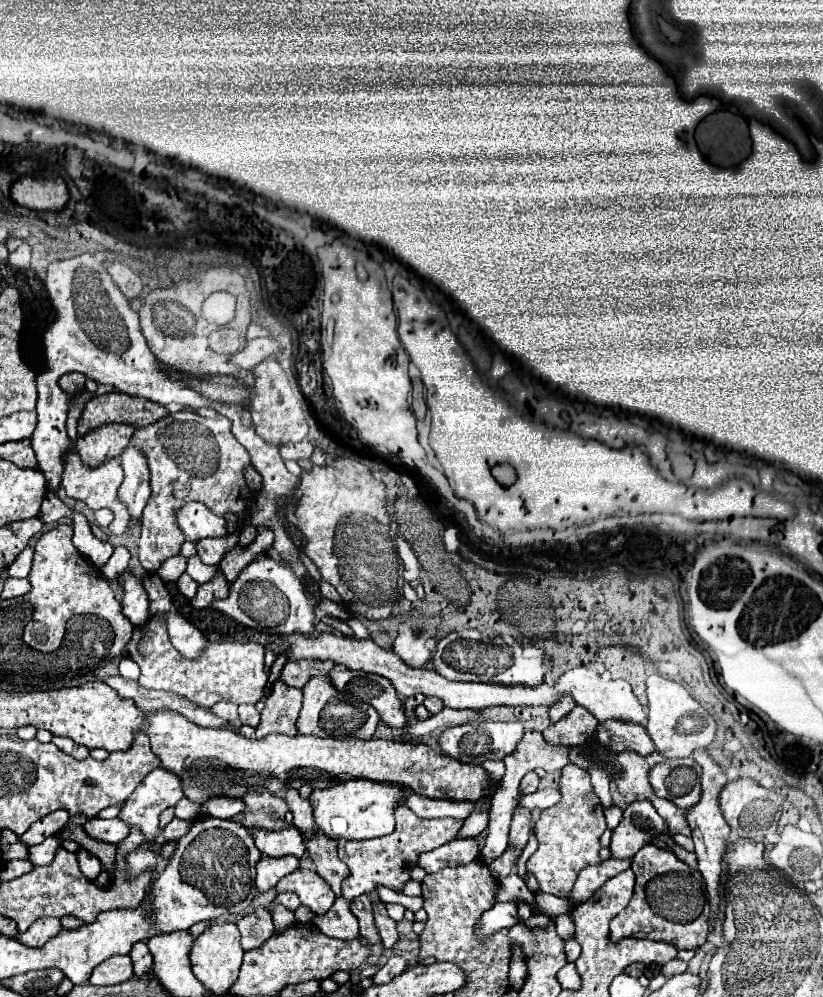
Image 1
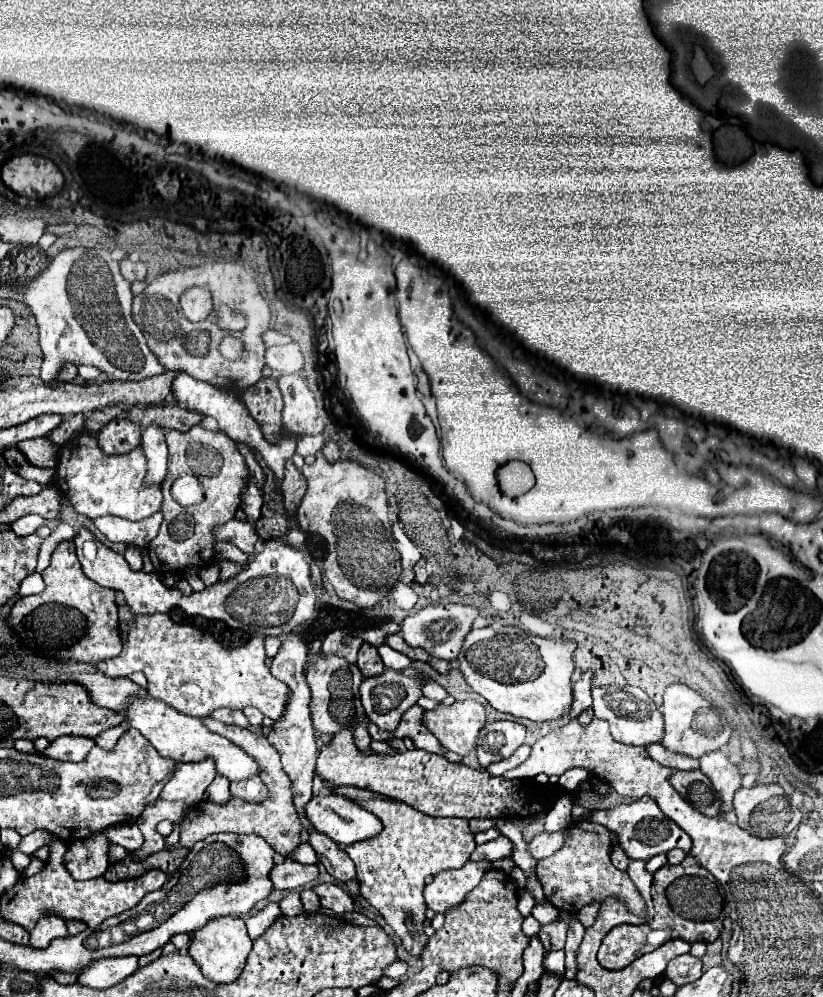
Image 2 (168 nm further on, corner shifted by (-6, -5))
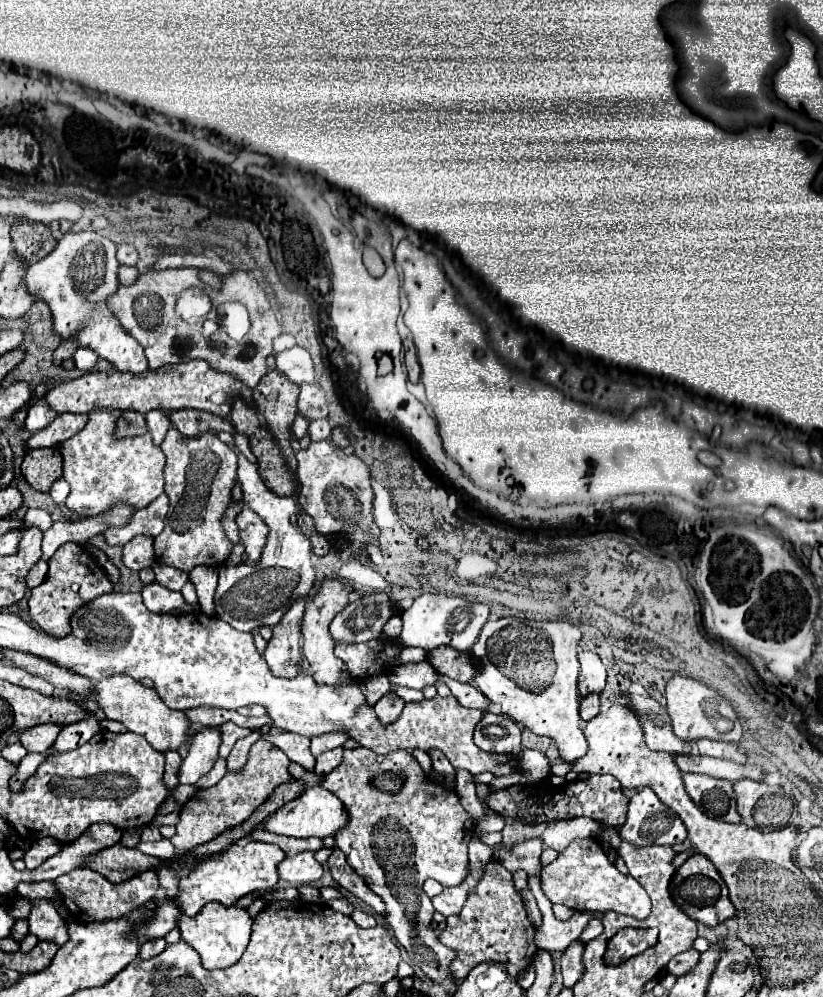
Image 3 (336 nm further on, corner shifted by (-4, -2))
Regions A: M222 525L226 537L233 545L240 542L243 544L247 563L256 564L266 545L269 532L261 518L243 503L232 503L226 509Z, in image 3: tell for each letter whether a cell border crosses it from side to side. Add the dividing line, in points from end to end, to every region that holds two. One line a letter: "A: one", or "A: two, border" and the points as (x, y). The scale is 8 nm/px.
A: two, border (243, 505), (234, 519), (241, 541)

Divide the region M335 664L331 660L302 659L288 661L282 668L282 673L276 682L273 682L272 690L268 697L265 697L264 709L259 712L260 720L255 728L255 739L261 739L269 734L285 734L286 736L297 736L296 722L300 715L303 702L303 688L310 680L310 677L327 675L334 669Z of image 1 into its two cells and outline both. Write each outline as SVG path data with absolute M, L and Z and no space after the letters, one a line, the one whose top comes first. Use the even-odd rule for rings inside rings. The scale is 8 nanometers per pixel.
M331 660L288 661L282 668L279 680L288 686L293 686L293 688L303 689L310 677L327 675L334 667L336 666Z
M279 679L275 681L270 694L264 699L264 709L259 712L261 717L255 728L255 739L269 734L298 735L296 722L302 708L303 689L288 686Z

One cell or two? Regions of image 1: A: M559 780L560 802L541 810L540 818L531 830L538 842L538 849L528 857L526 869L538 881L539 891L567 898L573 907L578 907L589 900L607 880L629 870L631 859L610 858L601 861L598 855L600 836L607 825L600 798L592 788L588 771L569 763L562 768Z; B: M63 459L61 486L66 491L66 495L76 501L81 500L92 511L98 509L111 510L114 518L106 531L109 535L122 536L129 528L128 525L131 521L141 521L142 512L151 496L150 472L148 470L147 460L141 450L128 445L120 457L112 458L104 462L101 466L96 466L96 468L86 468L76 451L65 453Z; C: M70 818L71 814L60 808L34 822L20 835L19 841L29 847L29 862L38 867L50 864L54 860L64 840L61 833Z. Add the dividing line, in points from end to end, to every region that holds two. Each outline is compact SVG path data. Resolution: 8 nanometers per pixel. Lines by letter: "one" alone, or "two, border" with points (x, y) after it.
A: two, border (601, 861), (586, 865), (577, 874), (567, 897)
B: two, border (119, 457), (123, 478), (117, 487), (116, 497), (127, 509), (130, 521)
C: two, border (61, 832), (59, 830), (56, 831), (48, 835), (41, 842), (28, 846)

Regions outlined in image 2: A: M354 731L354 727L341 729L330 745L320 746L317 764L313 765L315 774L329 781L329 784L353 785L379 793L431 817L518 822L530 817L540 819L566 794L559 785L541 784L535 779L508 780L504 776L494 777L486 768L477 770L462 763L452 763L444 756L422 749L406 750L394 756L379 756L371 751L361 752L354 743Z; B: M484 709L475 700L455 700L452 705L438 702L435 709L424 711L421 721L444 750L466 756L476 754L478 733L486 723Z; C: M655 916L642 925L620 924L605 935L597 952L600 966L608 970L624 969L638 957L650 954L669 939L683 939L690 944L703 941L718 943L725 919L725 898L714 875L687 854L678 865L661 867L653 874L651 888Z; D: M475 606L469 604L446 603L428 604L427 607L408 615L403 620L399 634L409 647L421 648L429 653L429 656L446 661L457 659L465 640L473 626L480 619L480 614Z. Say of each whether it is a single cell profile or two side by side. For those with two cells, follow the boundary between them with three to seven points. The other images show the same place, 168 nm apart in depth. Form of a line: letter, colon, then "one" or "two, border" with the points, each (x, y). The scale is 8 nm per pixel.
A: one
B: one
C: one
D: one

